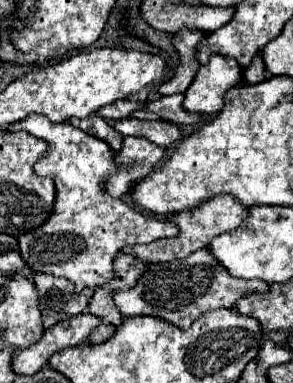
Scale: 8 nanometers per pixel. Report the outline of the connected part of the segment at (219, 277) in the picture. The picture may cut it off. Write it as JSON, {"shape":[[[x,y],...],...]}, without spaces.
{"shape":[[[199,249],[181,261],[149,265],[133,289],[115,295],[115,303],[123,315],[161,317],[181,329],[187,329],[193,321],[197,321],[207,311],[221,309],[221,307],[231,309],[237,299],[255,291],[263,293],[267,289],[269,285],[265,281],[259,279],[247,281],[247,279],[231,277],[231,273],[227,273],[227,269],[223,269],[223,265],[215,261],[209,249]]]}

